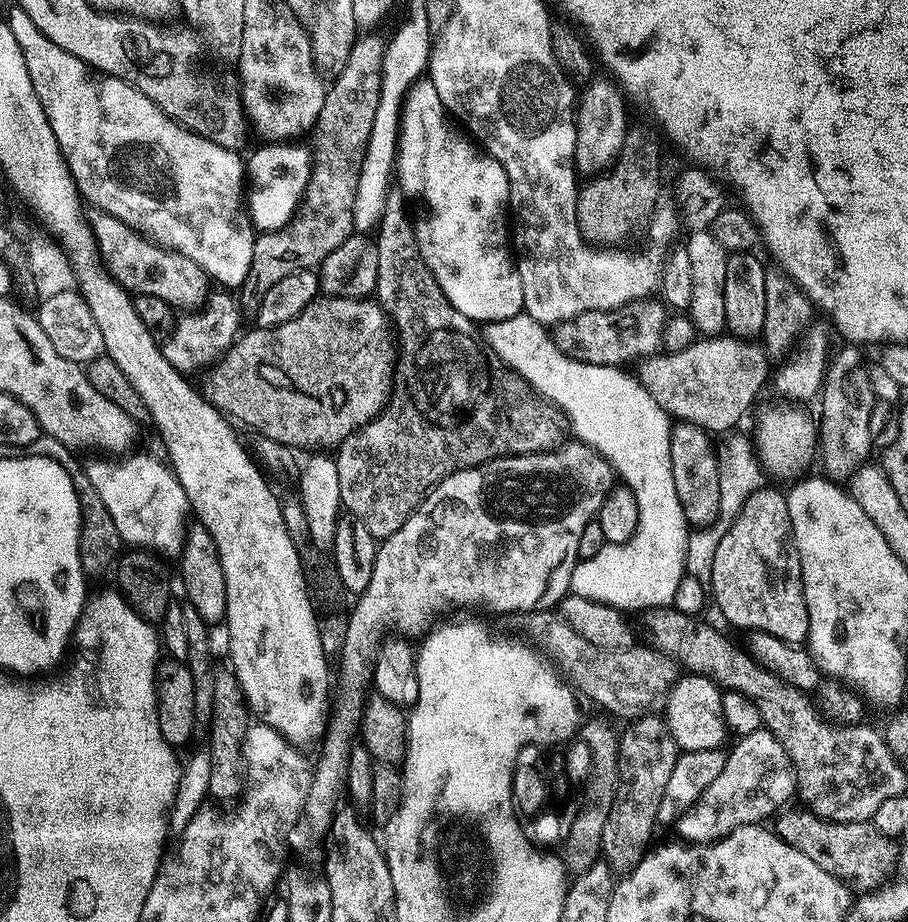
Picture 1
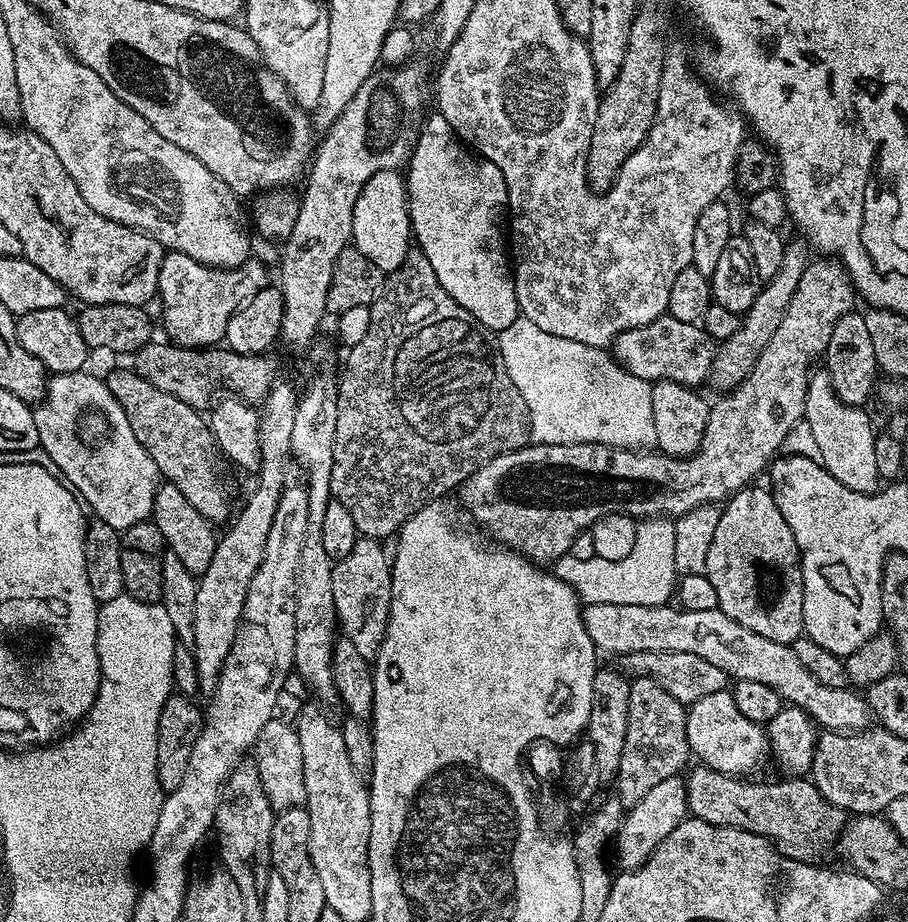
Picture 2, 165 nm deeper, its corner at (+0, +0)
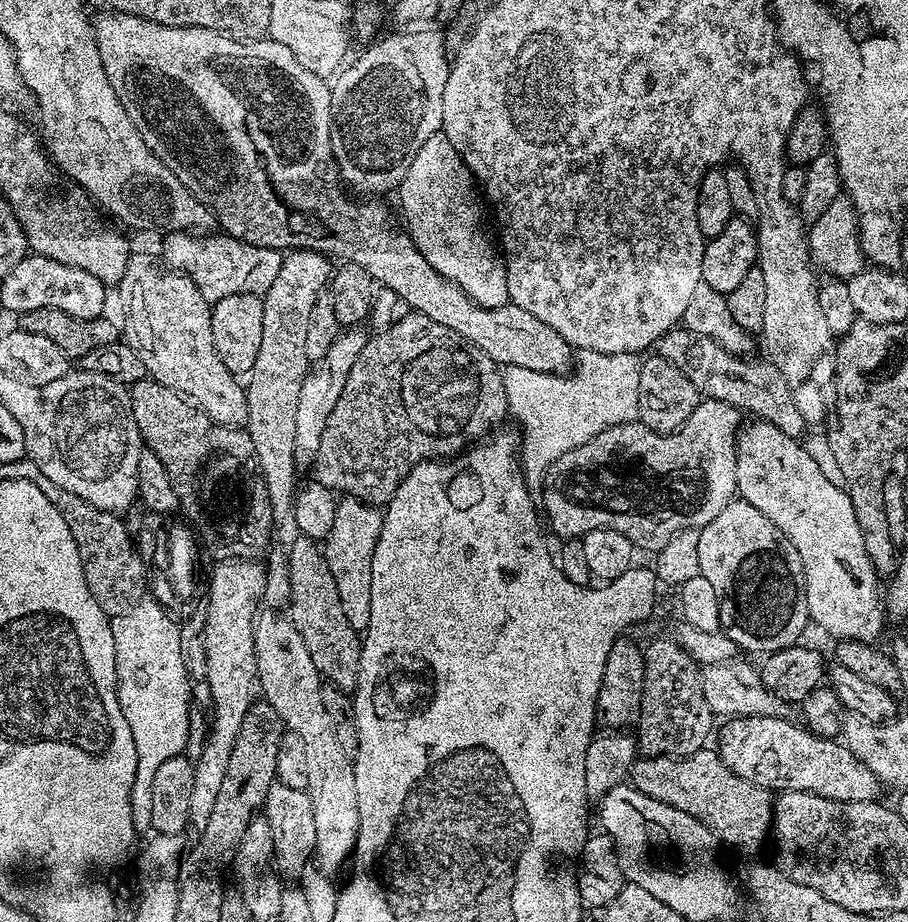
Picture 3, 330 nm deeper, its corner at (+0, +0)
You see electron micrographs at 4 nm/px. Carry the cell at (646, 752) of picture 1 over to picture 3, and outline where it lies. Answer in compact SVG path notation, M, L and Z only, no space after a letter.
M674 638L652 640L644 648L644 689L640 722L635 725L634 735L638 748L644 756L689 756L709 743L708 735L712 732L712 720L708 704L702 696L698 665Z

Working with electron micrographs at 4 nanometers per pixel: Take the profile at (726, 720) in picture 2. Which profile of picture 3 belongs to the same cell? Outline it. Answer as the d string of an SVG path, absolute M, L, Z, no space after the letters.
M733 716L723 721L718 751L722 762L738 778L754 782L754 786L781 792L809 792L827 800L838 802L866 802L879 797L882 783L879 777L839 739L815 736L807 727L791 724L791 719L781 716Z

